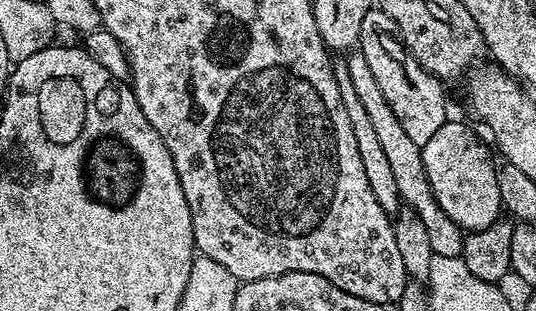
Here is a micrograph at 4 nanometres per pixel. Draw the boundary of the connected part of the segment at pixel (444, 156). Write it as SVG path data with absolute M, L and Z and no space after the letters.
M455 118L443 123L427 143L420 147L426 177L438 205L464 231L491 226L503 212L500 187L497 185L498 167L486 146L474 130Z

